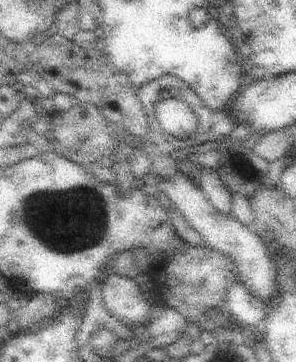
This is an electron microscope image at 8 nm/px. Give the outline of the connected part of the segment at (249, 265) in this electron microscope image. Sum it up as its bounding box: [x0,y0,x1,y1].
[158,173,278,309]

